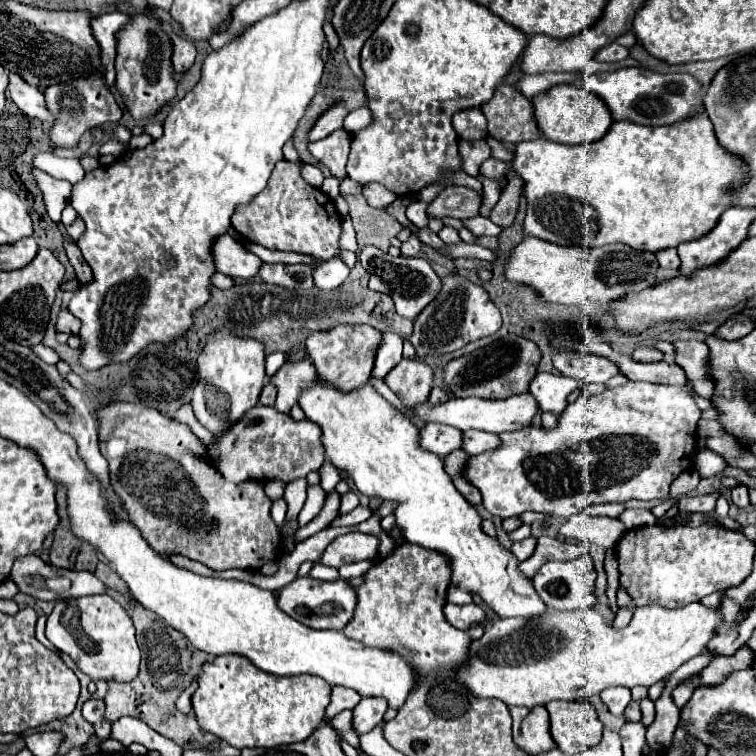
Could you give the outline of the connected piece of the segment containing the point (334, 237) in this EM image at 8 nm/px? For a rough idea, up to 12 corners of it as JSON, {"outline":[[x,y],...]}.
{"outline":[[281,159],[231,225],[251,243],[325,261],[333,201]]}

